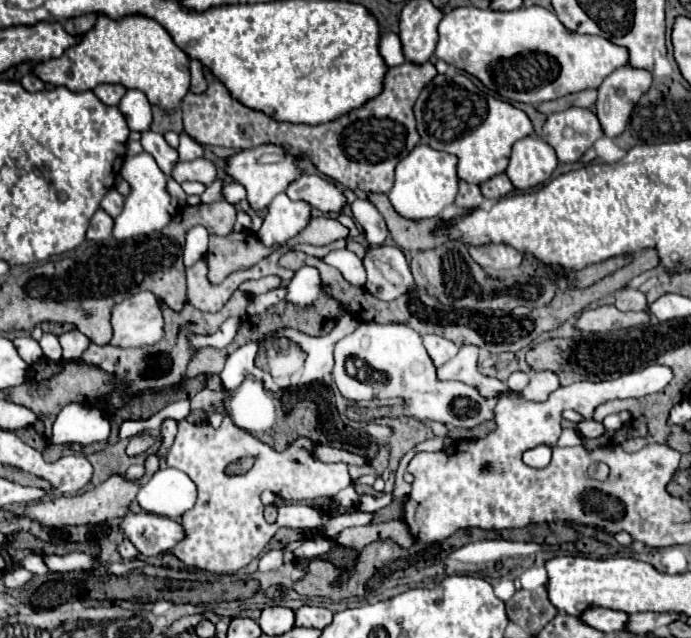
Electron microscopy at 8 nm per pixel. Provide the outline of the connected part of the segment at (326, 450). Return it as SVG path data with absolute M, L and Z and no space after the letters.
M315 445L315 453L317 457L321 457L321 461L341 461L347 465L365 465L367 459L355 453L349 453L345 449L335 449L329 445Z

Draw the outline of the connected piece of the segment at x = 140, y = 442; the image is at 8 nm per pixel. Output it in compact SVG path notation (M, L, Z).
M141 433L141 435L137 435L137 437L131 437L127 445L127 455L129 455L129 457L135 457L135 455L145 453L151 445L155 445L155 441L157 441L157 439L155 439L153 435L149 435L149 433Z

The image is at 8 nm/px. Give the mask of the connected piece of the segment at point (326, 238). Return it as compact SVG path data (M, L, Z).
M317 217L307 223L307 227L297 233L293 239L287 241L289 247L297 243L307 243L307 245L329 245L337 239L345 239L349 235L349 229L343 227L337 219L331 217Z

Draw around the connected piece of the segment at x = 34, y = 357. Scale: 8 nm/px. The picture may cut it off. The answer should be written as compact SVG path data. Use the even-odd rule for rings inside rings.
M17 337L13 339L13 345L17 347L17 353L21 355L21 359L27 363L27 365L33 365L35 361L39 361L43 357L41 353L41 347L39 343L33 339L33 337Z

